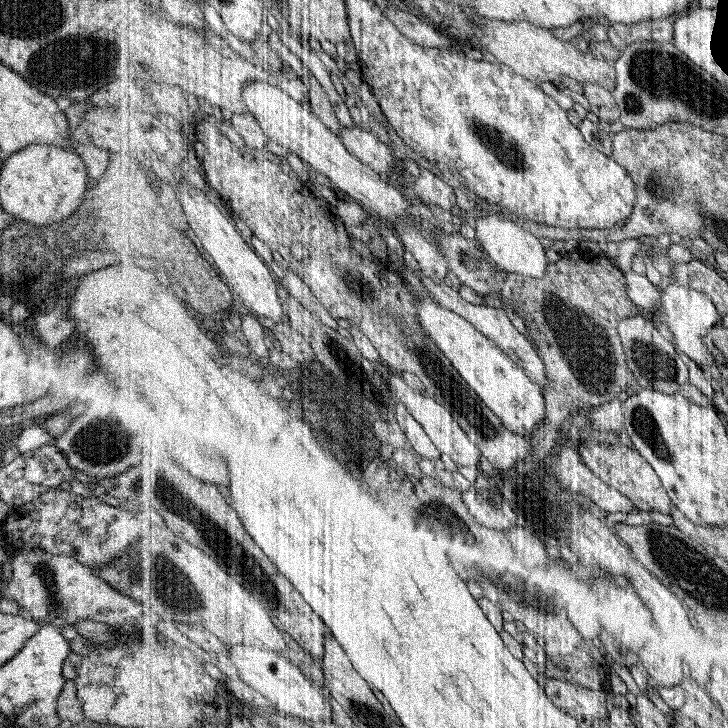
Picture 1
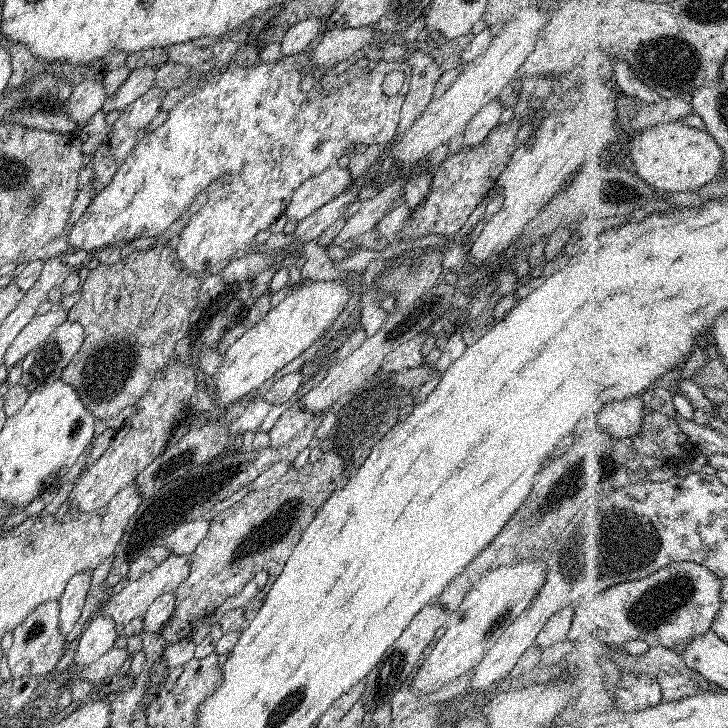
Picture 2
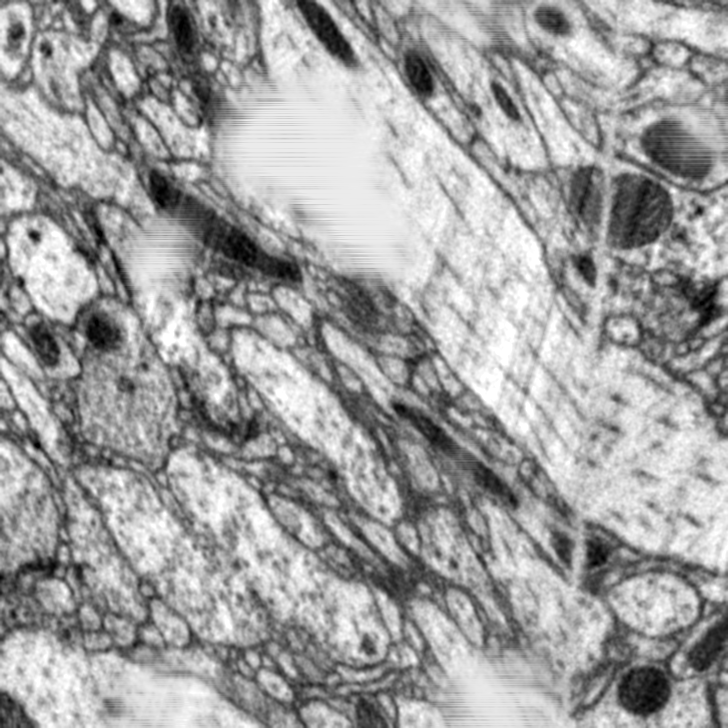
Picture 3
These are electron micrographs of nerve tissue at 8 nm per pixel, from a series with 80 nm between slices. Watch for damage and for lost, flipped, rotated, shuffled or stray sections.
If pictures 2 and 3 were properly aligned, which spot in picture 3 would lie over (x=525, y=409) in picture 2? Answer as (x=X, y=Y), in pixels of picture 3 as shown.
(x=529, y=332)

